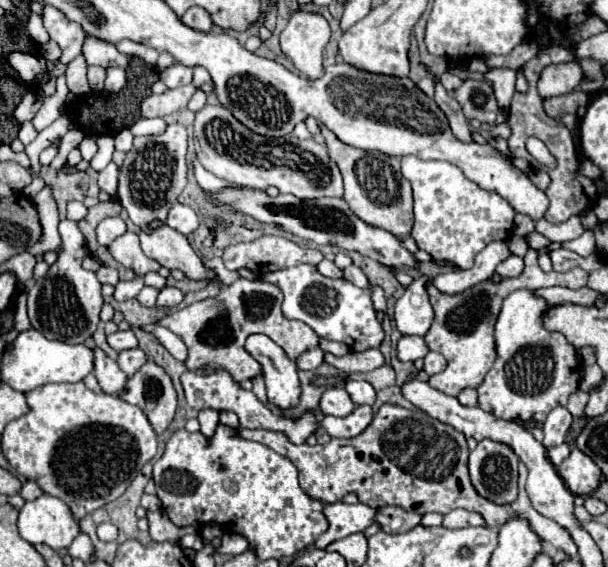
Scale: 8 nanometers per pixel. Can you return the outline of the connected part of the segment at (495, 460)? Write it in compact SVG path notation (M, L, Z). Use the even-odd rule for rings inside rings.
M480 441L470 453L470 481L478 495L496 503L510 505L518 497L518 457L506 445Z

